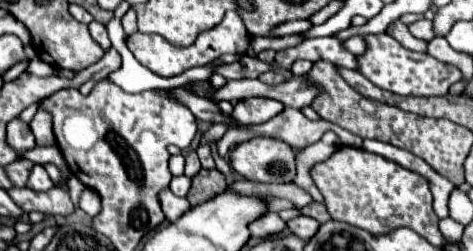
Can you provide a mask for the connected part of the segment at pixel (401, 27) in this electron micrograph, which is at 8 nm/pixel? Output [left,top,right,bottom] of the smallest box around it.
[386,20,428,52]

